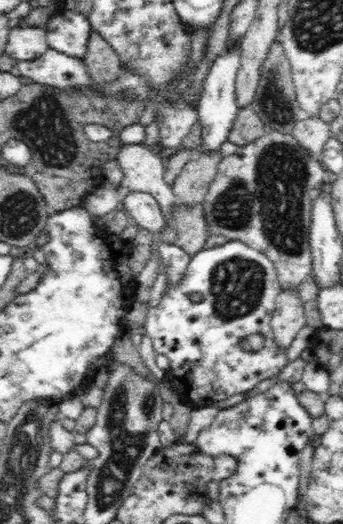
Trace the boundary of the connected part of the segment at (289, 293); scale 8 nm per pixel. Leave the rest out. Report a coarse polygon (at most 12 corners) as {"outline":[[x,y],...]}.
{"outline":[[281,288],[271,331],[288,348],[306,326],[298,290]]}

